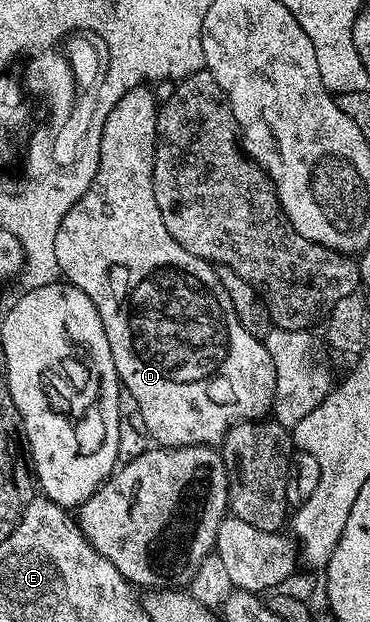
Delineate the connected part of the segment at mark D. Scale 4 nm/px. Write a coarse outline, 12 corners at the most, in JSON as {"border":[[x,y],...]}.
{"border":[[124,92],[56,233],[162,448],[271,413],[276,367],[164,228]]}

